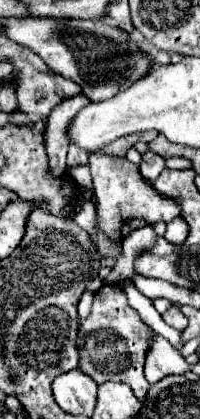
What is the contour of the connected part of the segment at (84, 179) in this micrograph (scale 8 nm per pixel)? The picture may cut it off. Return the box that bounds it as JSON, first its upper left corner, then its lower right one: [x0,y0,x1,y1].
[67,165,95,200]

